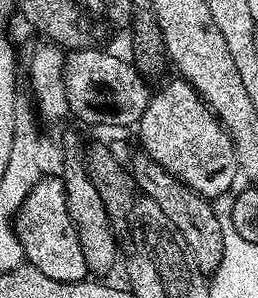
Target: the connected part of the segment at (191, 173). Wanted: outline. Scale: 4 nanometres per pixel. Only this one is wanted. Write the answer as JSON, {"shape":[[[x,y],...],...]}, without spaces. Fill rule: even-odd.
{"shape":[[[172,79],[172,83],[165,84],[160,91],[152,94],[149,105],[145,105],[145,113],[141,113],[137,124],[139,147],[177,181],[183,182],[204,199],[214,201],[228,194],[236,186],[235,179],[240,178],[233,141],[197,89],[184,79]]]}

